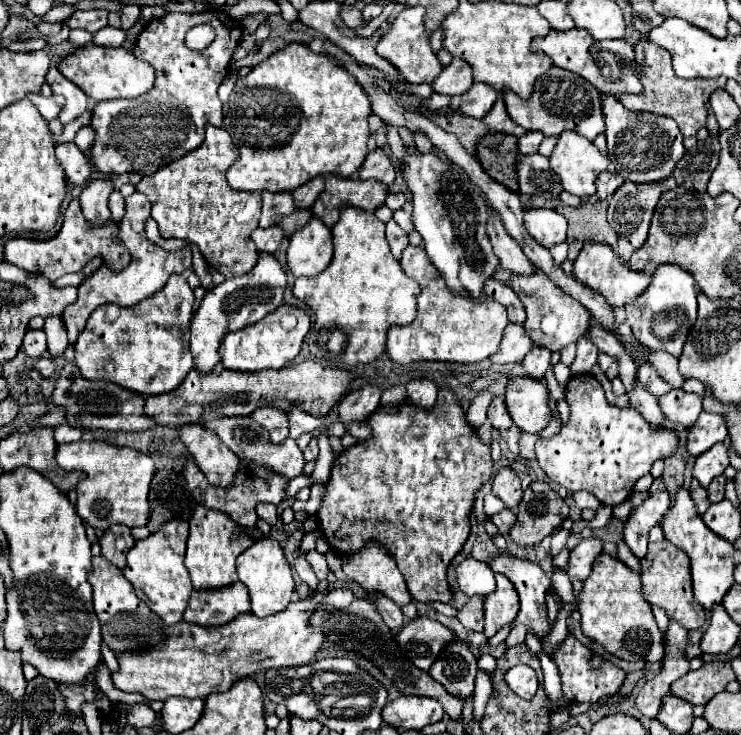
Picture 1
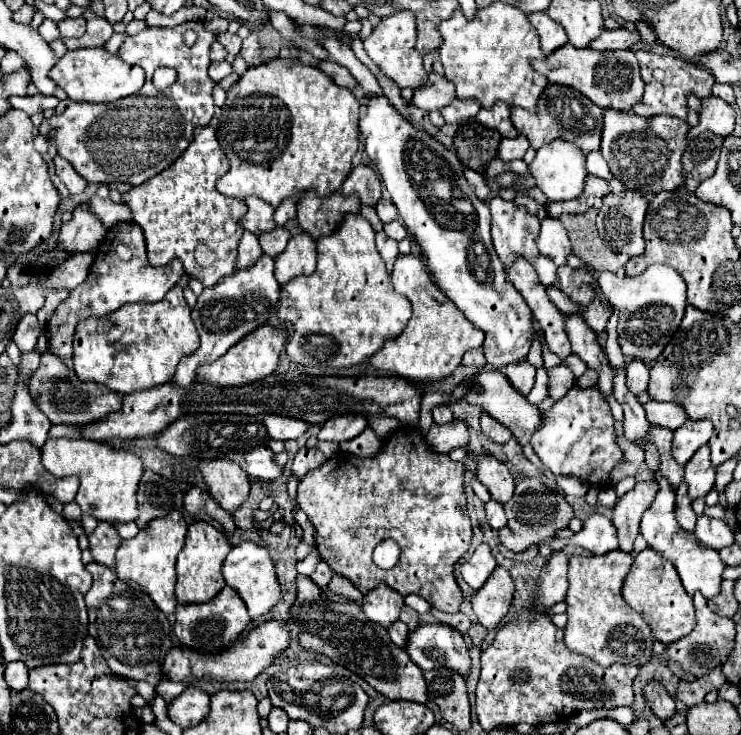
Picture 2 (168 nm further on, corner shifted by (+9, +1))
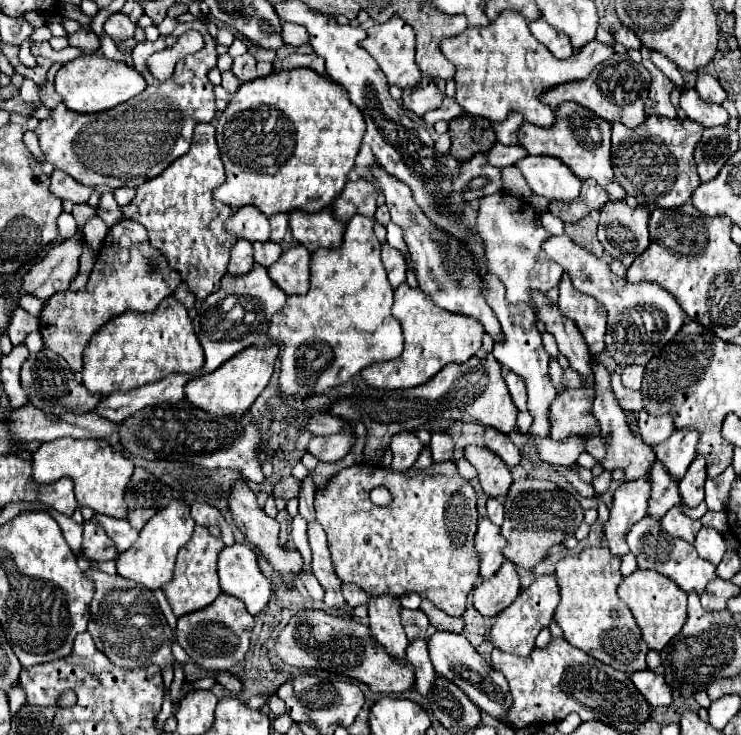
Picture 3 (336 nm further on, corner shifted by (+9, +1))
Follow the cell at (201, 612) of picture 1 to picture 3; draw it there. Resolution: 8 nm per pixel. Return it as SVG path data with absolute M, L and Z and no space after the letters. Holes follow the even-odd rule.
M220 593L212 605L178 619L176 639L200 669L230 671L248 653L252 629L254 629L254 617L246 611L244 603L240 603L236 597Z

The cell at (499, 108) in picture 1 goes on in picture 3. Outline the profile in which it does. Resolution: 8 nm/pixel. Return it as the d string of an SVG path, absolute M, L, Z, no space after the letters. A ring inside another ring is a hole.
M510 115L504 123L494 123L494 131L498 135L498 141L504 145L516 145L518 143L518 129L522 125L522 115Z

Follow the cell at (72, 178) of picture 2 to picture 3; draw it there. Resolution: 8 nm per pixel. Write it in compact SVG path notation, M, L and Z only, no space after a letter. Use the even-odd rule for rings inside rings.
M54 171L50 175L50 191L60 199L70 199L72 203L86 203L92 195L92 187L76 183L68 173Z

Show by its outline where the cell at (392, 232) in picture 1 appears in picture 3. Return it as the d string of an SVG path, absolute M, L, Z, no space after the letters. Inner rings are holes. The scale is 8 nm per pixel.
M388 243L382 245L382 263L384 263L384 269L388 273L388 281L390 281L392 289L396 289L398 285L402 285L406 281L406 261Z

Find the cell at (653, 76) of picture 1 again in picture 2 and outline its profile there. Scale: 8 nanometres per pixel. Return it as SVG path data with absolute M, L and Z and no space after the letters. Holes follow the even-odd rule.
M636 51L636 59L640 63L642 81L646 83L642 101L632 107L632 111L636 115L654 117L654 115L666 113L670 117L686 121L686 117L688 117L688 105L686 105L688 95L696 95L700 99L712 95L712 85L716 79L712 77L710 71L706 71L702 67L686 63L674 55L658 55L658 53L650 53L650 51Z

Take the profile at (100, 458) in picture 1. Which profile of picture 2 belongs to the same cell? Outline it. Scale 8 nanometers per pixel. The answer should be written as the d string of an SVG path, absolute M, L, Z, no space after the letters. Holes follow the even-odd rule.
M48 439L42 447L42 465L56 477L78 475L80 489L76 493L76 503L82 513L96 517L106 523L128 523L138 515L136 491L142 477L142 459L130 451L114 449L102 441L90 439Z

